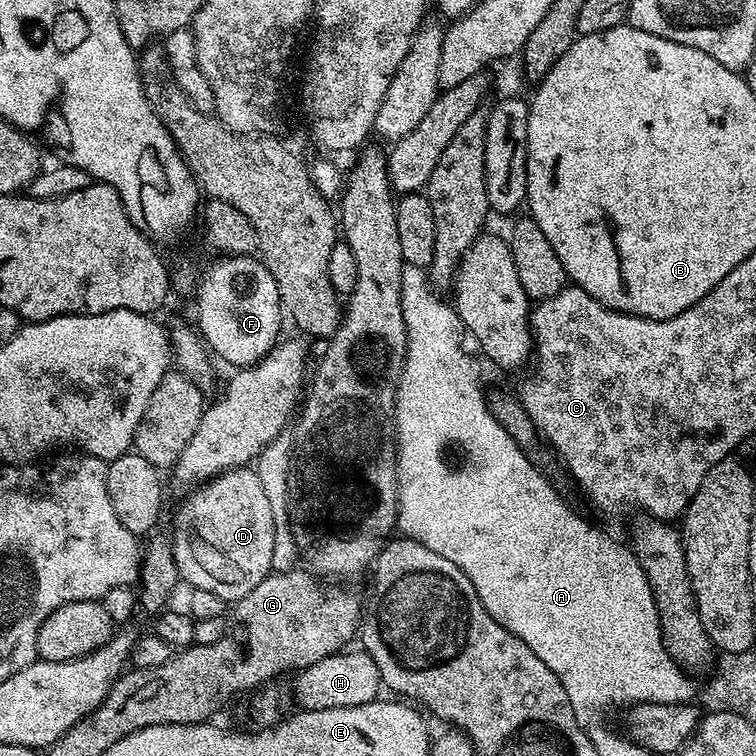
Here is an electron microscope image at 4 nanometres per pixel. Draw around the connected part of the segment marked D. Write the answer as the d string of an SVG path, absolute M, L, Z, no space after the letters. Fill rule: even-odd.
M251 467L234 468L231 472L223 472L220 476L214 476L211 480L201 483L184 501L176 512L176 525L172 528L170 543L172 545L172 557L176 560L176 571L179 579L186 584L192 584L202 590L210 590L210 594L218 594L225 602L235 602L242 599L258 582L262 582L273 571L272 559L274 558L274 514L270 514L270 498L266 498L266 490L262 490L262 482L258 482L258 474Z

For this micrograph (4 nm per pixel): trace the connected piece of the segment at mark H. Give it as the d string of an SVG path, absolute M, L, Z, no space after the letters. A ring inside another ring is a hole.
M338 651L333 656L322 658L322 662L314 662L314 666L306 666L295 673L296 700L300 703L297 705L303 711L362 706L381 695L381 665L377 663L374 656L372 661L372 656L368 652L348 651Z

